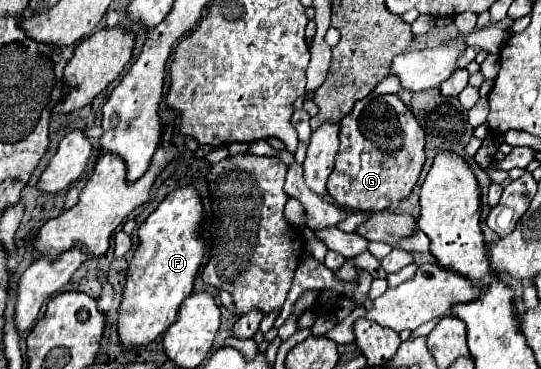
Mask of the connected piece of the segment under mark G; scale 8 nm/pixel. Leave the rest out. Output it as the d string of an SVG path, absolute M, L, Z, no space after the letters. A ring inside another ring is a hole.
M370 93L362 101L354 105L350 115L340 121L340 133L338 133L340 145L336 153L336 165L334 171L328 177L328 193L340 207L350 207L354 211L384 211L390 209L392 203L404 201L424 167L424 145L426 145L426 133L422 125L418 125L418 119L410 111L408 105L398 95L376 95Z

